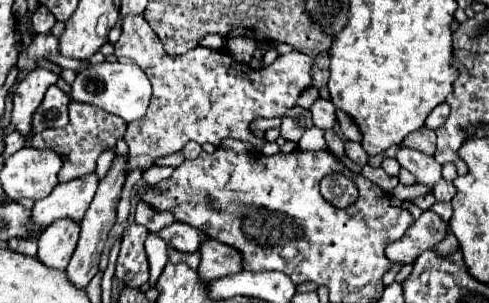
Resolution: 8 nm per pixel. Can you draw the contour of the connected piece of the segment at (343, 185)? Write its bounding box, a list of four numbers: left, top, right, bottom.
[320,175,358,207]

